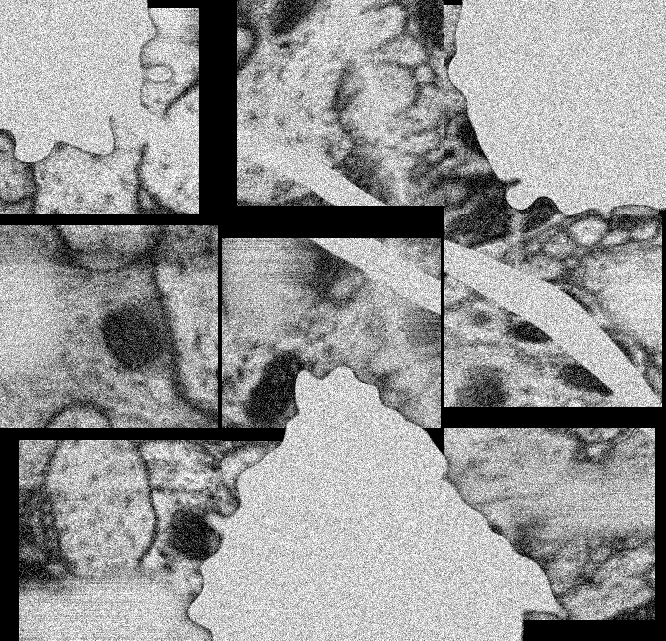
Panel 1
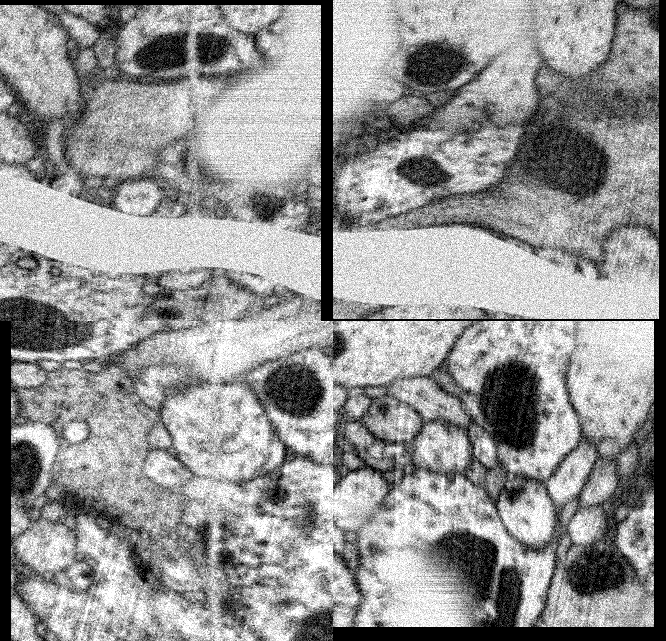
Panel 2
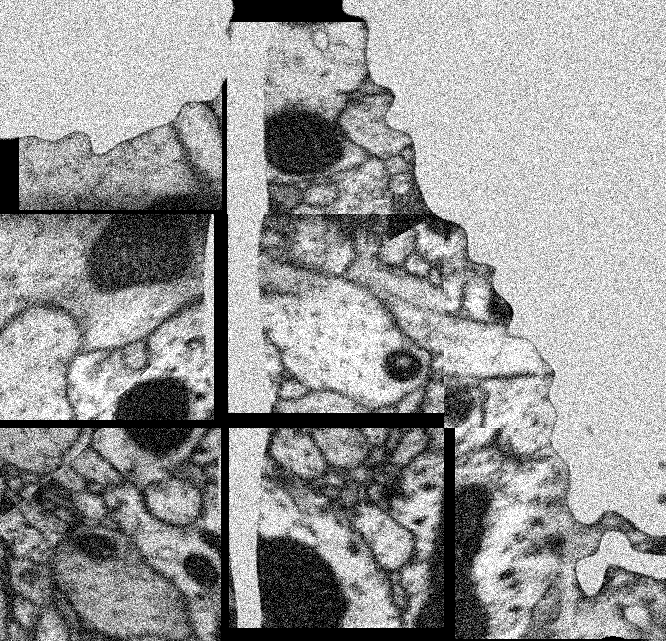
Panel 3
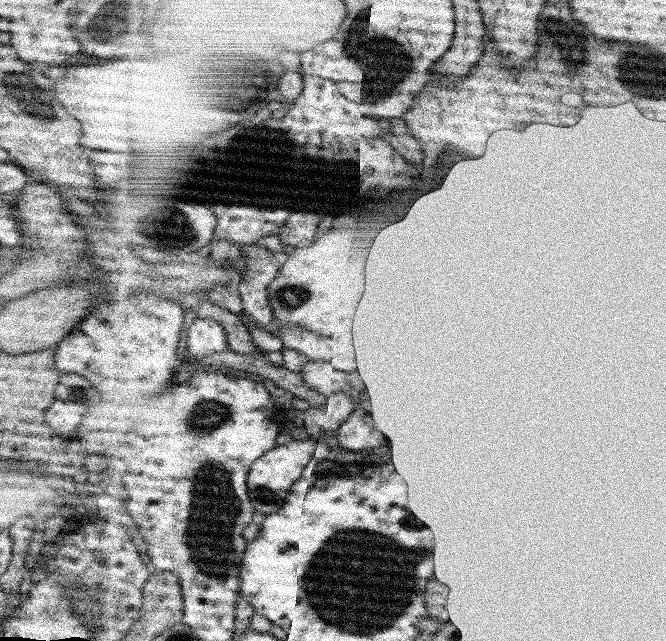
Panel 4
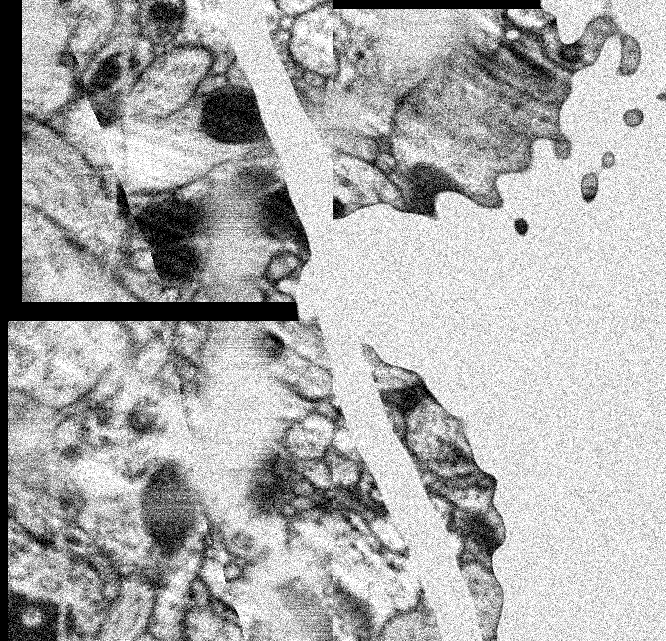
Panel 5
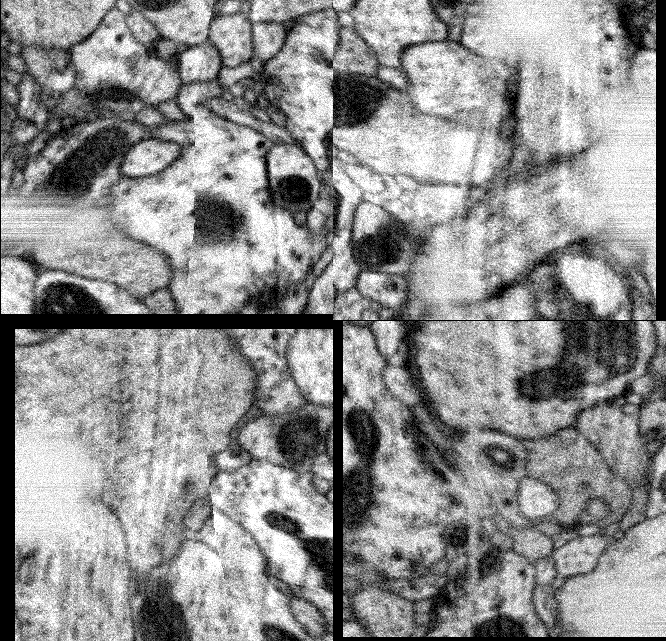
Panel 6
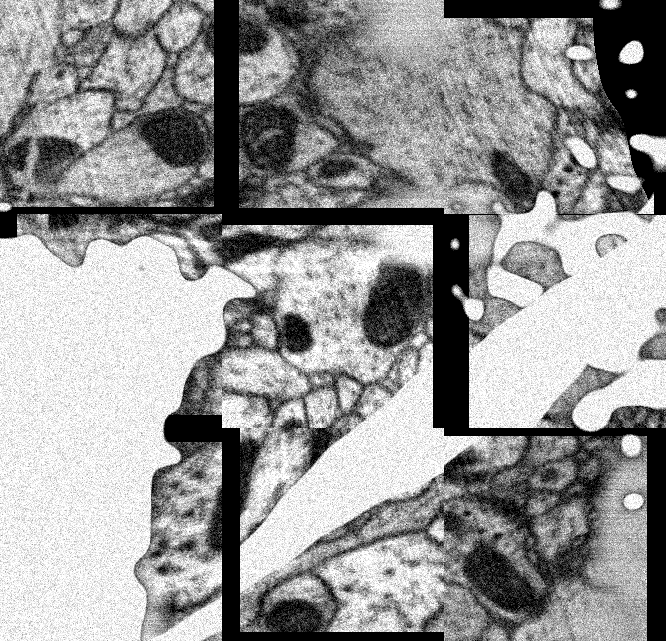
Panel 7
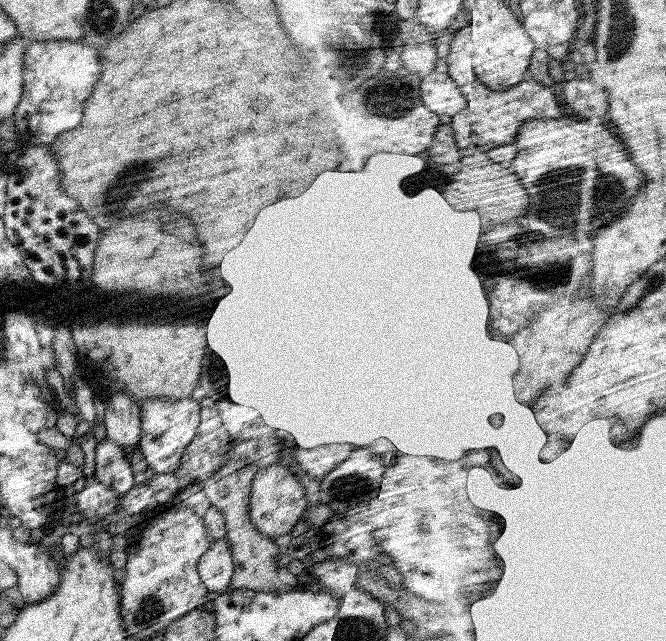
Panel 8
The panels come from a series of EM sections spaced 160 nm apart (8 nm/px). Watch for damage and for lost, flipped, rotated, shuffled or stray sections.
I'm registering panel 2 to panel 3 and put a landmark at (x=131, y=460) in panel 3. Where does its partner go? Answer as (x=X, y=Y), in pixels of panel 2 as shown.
(x=546, y=438)

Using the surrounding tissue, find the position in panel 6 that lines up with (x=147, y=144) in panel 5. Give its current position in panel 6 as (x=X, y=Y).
(x=451, y=136)

